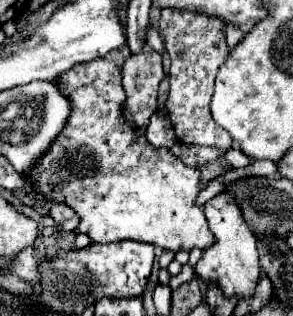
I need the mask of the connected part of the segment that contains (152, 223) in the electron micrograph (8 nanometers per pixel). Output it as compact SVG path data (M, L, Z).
M128 44L108 52L108 56L80 62L72 70L60 76L60 88L72 102L72 112L60 136L54 140L46 156L32 168L28 174L32 188L16 190L16 196L30 194L44 200L64 202L78 216L80 226L76 232L84 232L92 238L92 242L118 242L118 240L138 240L162 250L186 250L192 248L208 248L216 238L208 228L208 220L204 216L202 206L196 204L196 198L202 190L200 170L186 166L178 156L174 156L168 148L152 148L144 136L132 140L132 124L126 120L122 112L124 88L122 88L122 64L130 56Z

